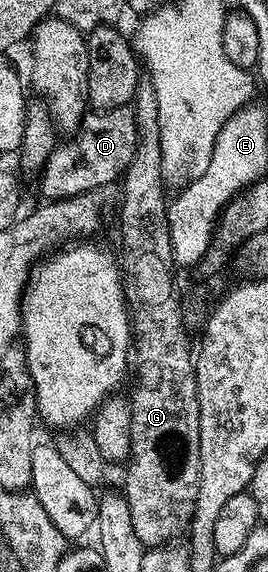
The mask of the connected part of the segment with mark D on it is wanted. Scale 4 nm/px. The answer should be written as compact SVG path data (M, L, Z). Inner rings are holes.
M130 106L118 107L112 111L92 110L84 114L77 134L68 139L71 139L68 143L60 142L52 149L49 161L41 172L43 180L40 181L39 187L43 190L44 200L68 199L86 191L98 191L100 187L111 187L114 179L116 182L133 161L139 144L139 126L135 124L135 112Z

